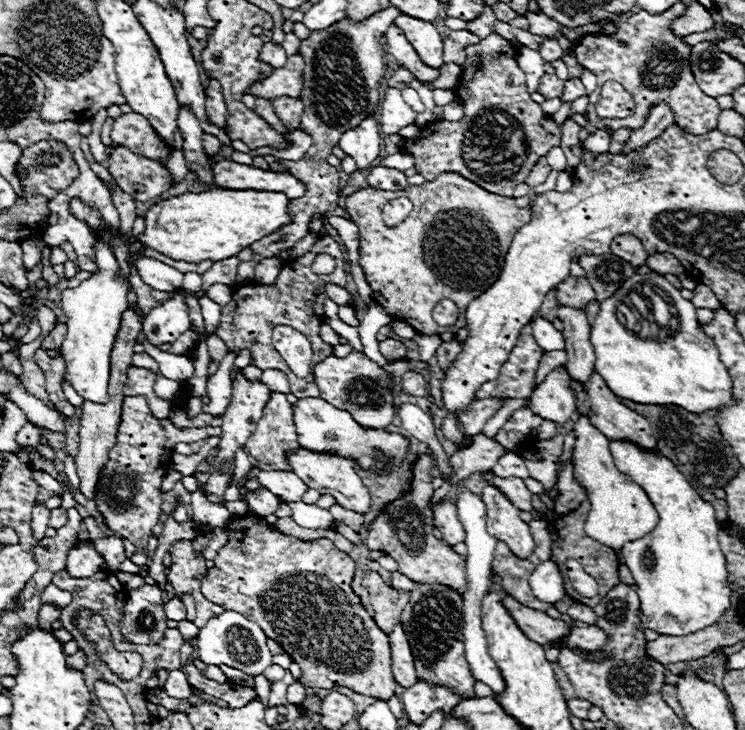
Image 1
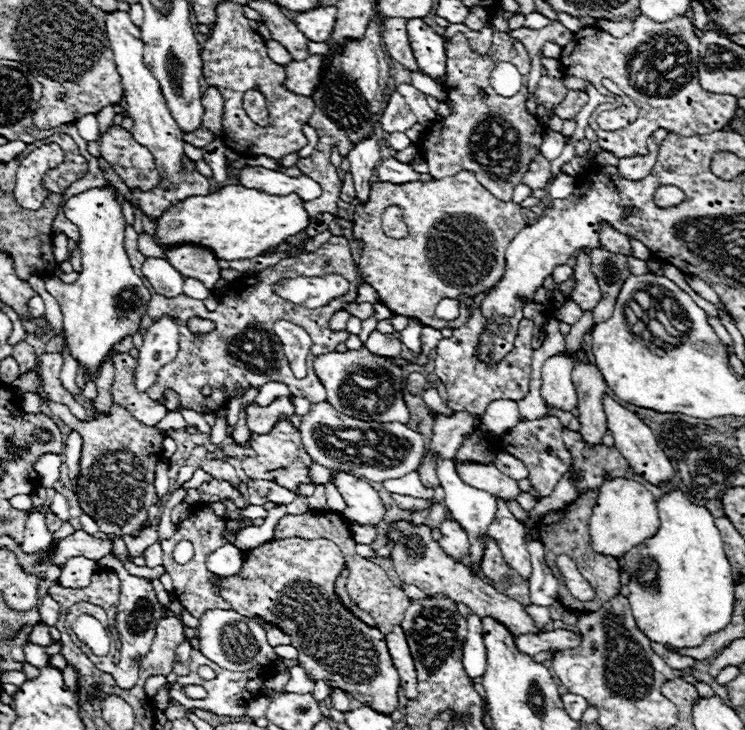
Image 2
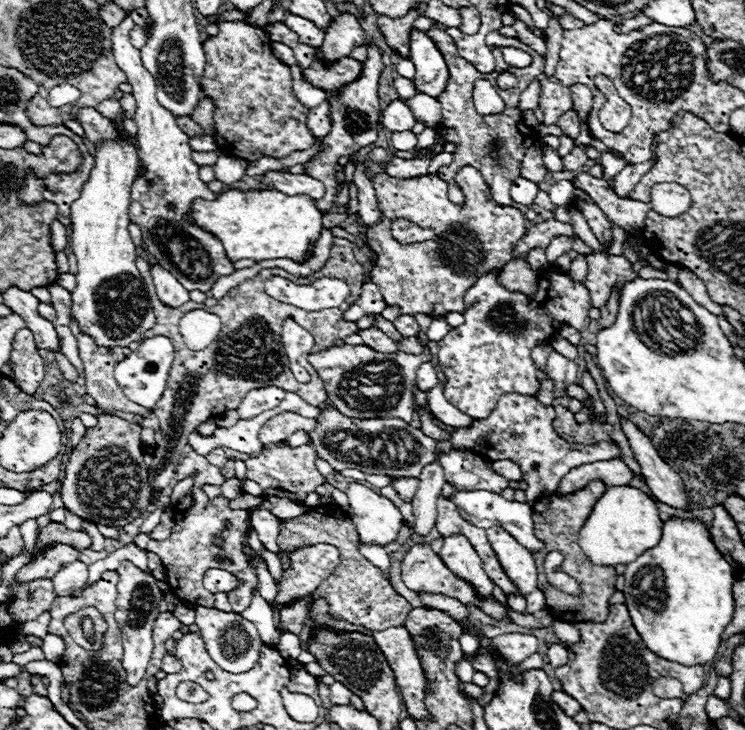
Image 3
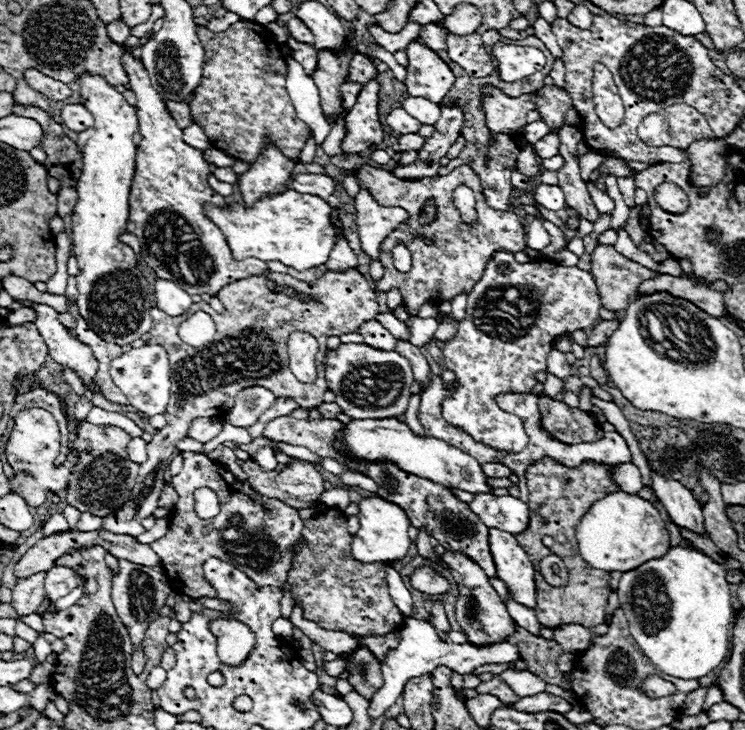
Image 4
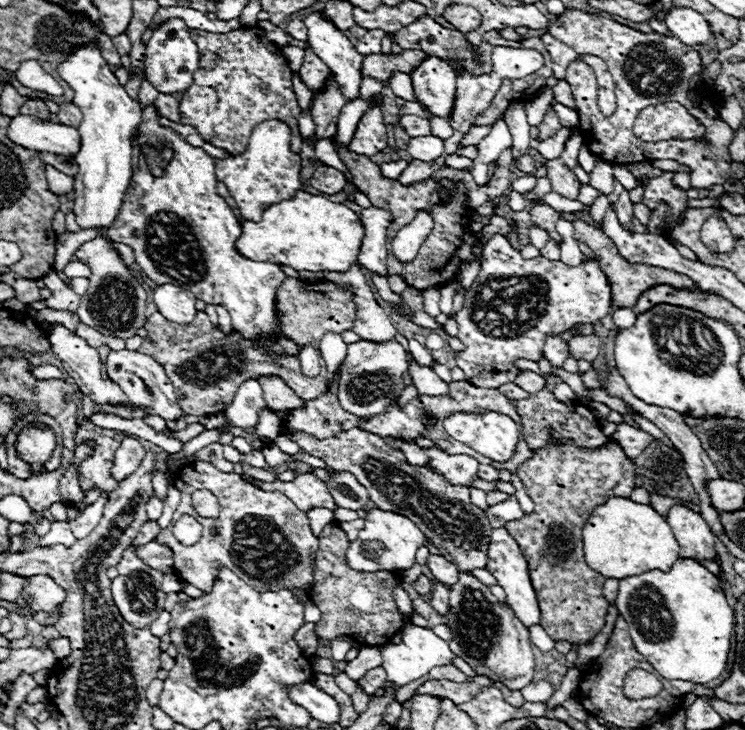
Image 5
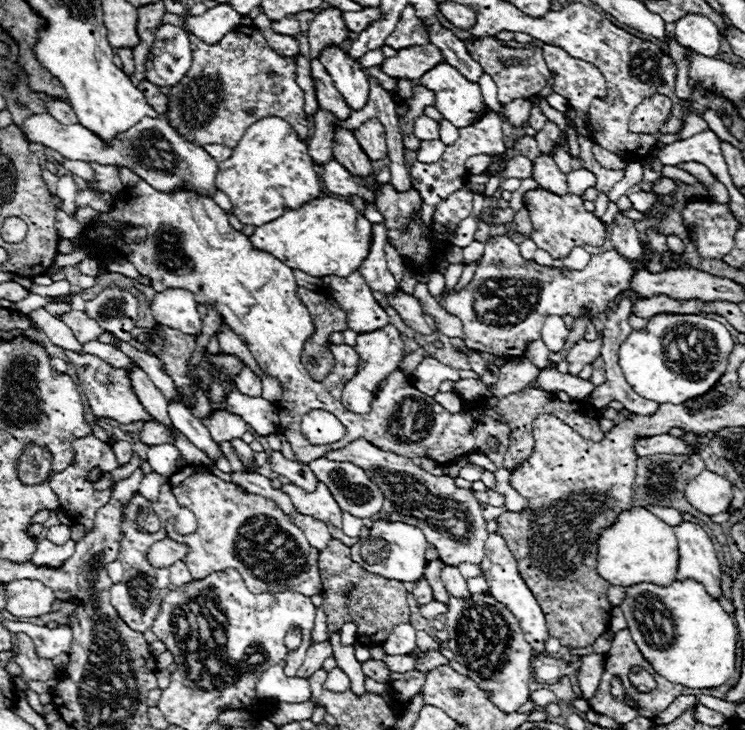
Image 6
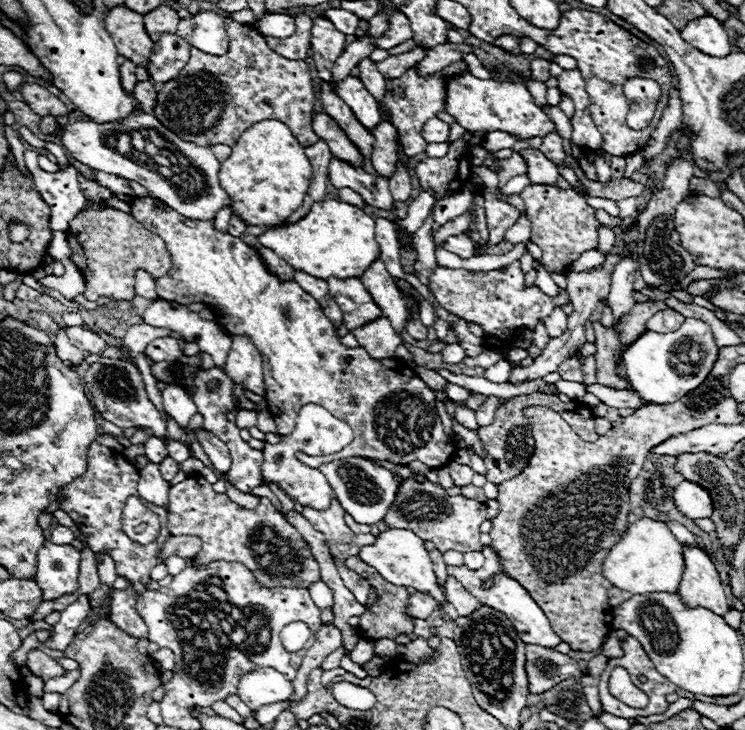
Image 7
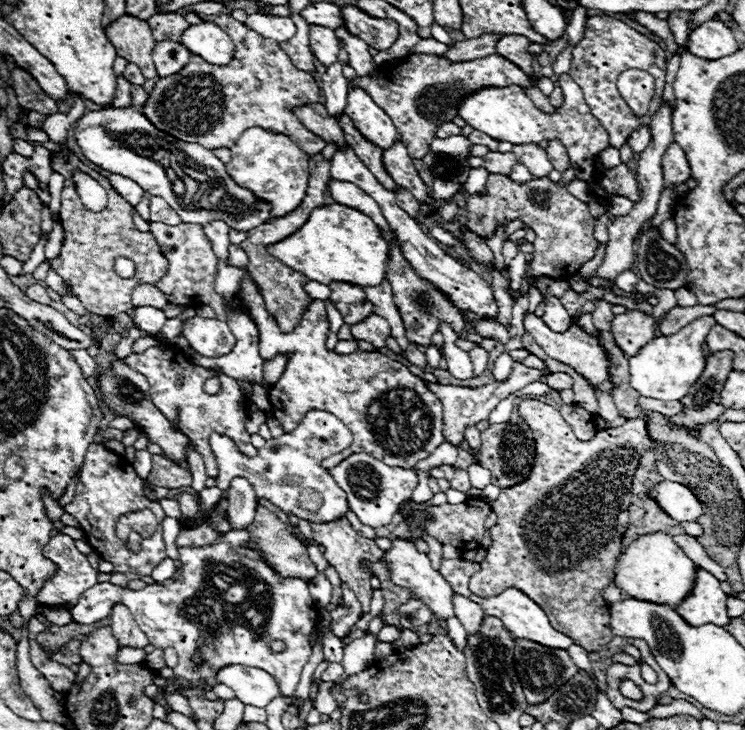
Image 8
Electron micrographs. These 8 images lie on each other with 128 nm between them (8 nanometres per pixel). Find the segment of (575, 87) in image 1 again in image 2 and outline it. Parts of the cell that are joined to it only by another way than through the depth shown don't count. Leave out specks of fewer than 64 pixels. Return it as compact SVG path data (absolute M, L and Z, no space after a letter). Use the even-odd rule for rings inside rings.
M568 90L566 98L554 108L554 114L560 116L562 120L566 118L572 118L580 112L580 108L588 102L588 94L582 92L582 90Z

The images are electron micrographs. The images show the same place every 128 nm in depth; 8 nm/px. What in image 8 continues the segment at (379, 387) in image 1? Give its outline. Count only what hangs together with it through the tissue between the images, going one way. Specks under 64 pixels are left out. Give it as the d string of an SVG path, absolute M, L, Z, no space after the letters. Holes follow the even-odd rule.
M368 316L368 320L362 320L360 324L352 326L352 336L380 350L386 348L386 338L390 336L390 324L380 316Z

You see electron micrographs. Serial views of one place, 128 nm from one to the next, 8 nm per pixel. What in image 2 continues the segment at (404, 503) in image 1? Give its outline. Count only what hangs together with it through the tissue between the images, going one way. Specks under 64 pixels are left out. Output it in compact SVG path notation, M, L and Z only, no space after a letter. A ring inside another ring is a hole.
M396 520L388 530L386 536L390 534L390 530L400 530L402 536L400 540L392 546L392 562L394 562L394 570L398 574L398 578L406 584L414 584L418 586L422 592L426 594L436 594L442 592L444 596L452 598L454 602L466 604L472 612L476 612L478 616L492 616L496 620L500 620L504 626L510 628L512 634L520 636L520 634L540 634L540 630L536 628L534 620L526 614L524 606L516 600L512 600L510 596L494 590L492 586L476 576L470 574L468 566L462 562L456 562L454 558L450 558L436 540L432 540L430 536L430 526L426 524L412 524L410 520Z

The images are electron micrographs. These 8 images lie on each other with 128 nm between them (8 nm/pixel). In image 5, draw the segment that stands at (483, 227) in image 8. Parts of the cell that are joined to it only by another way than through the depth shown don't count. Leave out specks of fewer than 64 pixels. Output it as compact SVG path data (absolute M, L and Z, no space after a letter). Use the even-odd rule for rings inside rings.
M534 200L534 206L530 208L530 214L532 214L532 222L538 224L540 228L544 228L552 240L556 240L558 244L562 244L562 238L560 234L556 232L556 220L560 218L558 212L554 212L552 208L548 208L546 204L542 204L540 200ZM564 214L562 216L564 220L570 220L576 228L574 232L574 238L578 242L584 242L586 246L590 246L590 250L594 252L594 256L598 258L598 264L602 268L602 272L606 272L606 278L610 282L610 288L612 288L612 304L616 308L632 308L638 300L638 296L654 286L654 284L670 284L674 288L696 288L696 284L692 280L688 280L688 276L680 276L672 270L664 270L664 268L654 268L654 266L648 266L648 264L630 264L628 260L624 260L620 254L618 254L618 248L614 246L614 242L596 226L588 226L586 222L578 220L574 214Z

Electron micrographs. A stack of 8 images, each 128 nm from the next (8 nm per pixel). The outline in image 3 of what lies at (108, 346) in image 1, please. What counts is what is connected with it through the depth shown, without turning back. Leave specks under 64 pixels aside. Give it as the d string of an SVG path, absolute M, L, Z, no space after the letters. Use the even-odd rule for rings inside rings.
M128 142L96 144L96 166L82 194L70 206L70 246L78 258L76 288L72 290L72 318L96 346L128 346L154 326L154 312L146 284L136 268L136 246L128 234L130 186L136 180L138 156Z

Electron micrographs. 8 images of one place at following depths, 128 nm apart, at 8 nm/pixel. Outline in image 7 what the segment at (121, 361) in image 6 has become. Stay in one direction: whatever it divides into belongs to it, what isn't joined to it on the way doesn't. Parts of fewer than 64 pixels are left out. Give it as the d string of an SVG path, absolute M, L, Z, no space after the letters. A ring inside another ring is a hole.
M66 326L66 332L68 332L68 338L72 340L72 344L78 346L80 350L84 350L84 352L102 354L106 350L106 342L102 338L98 338L94 332L82 330L80 326L72 326L72 328Z

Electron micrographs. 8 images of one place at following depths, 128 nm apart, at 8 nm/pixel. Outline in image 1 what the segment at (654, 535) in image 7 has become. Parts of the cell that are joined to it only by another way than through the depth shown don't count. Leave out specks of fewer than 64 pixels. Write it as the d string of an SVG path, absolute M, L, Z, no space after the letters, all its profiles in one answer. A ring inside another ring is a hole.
M557 308L557 317L564 322L564 340L566 340L566 370L572 378L576 380L588 380L588 376L592 374L594 370L594 348L590 344L590 322L588 322L588 316L584 310L578 310L578 308ZM578 418L574 424L574 478L586 490L586 498L590 500L590 514L586 518L586 534L596 542L620 550L626 542L638 540L652 532L658 524L658 512L654 510L646 492L632 482L630 476L616 470L610 450L608 438L598 432L586 418Z

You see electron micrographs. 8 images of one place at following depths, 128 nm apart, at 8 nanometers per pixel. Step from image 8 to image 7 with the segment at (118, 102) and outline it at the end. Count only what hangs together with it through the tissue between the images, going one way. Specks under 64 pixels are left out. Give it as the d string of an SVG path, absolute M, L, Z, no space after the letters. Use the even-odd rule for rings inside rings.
M128 58L124 60L124 64L120 64L120 78L122 78L122 84L124 84L126 92L134 92L134 84L138 82L134 70L136 70L136 64Z

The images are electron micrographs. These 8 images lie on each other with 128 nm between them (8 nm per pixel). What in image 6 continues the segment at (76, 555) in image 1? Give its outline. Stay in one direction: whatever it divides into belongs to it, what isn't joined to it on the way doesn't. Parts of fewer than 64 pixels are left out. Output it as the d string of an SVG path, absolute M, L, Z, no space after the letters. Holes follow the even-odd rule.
M14 580L8 582L8 612L22 618L42 616L52 610L56 596L52 588L40 580Z

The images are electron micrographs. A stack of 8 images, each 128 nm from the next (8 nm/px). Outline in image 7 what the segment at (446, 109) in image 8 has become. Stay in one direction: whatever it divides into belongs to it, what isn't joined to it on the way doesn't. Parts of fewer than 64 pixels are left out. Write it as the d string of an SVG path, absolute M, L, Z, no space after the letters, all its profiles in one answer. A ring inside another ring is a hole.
M456 62L456 64L444 68L438 74L432 74L432 76L418 76L414 68L408 68L408 72L404 72L404 76L400 76L400 80L388 80L386 82L386 96L384 96L382 104L392 114L392 122L400 132L406 156L416 156L416 154L424 152L426 140L422 138L422 126L426 120L434 118L438 112L444 110L444 94L446 94L444 76L452 76L456 72L466 72L466 64ZM528 80L528 92L532 94L532 100L534 100L536 106L548 108L548 102L546 102L546 84L544 82Z

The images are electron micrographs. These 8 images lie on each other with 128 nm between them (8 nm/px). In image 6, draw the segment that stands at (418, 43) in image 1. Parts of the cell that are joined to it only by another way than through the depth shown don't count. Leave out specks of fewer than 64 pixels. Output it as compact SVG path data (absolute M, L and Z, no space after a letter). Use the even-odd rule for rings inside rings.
M442 62L430 68L420 80L420 86L434 92L434 108L456 128L468 126L484 114L484 100L480 86L468 82L456 68Z

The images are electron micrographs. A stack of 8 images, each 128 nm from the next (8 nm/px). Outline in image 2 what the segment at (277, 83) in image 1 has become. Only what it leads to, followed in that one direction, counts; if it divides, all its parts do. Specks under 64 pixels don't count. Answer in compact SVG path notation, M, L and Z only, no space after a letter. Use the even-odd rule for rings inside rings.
M312 54L306 60L292 60L284 66L284 70L286 70L284 88L300 96L310 96L320 80L322 56Z

